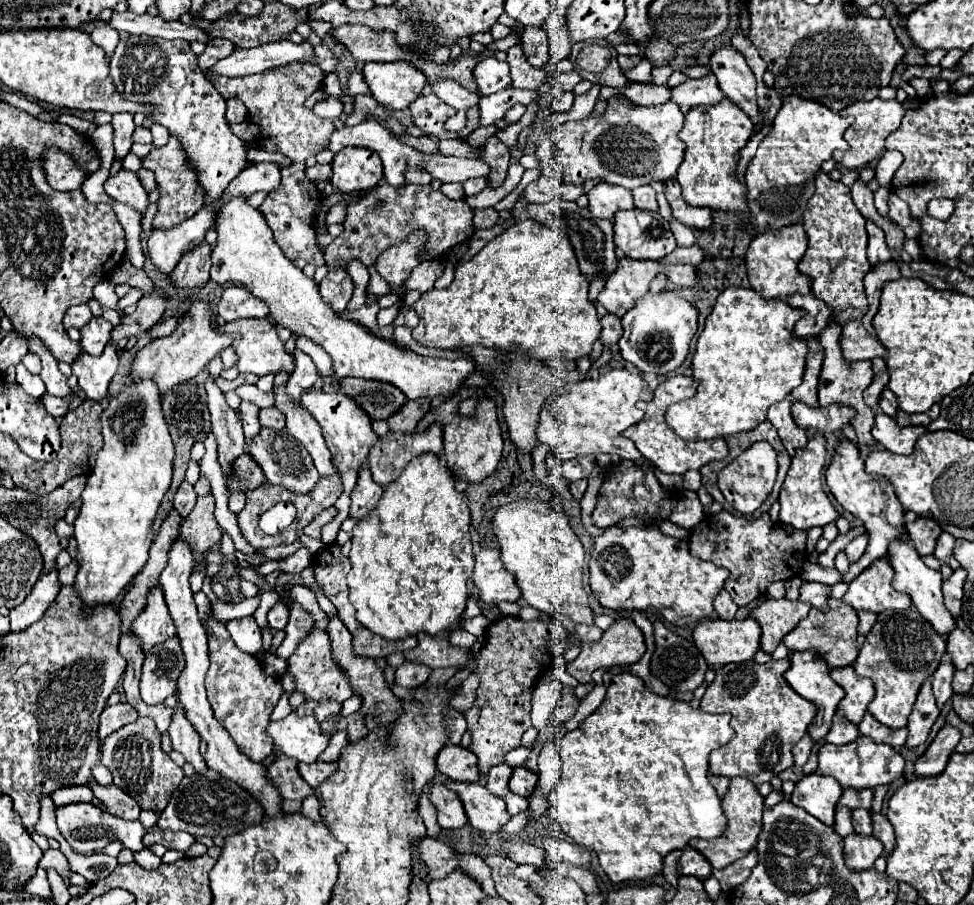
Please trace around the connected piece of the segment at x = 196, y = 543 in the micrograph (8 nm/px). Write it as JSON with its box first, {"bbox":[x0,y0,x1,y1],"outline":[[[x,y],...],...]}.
{"bbox":[182,494,220,570],"outline":[[[208,494],[198,498],[194,510],[182,524],[182,542],[186,542],[194,556],[194,570],[204,564],[204,554],[220,542],[220,526],[214,516],[215,500]]]}

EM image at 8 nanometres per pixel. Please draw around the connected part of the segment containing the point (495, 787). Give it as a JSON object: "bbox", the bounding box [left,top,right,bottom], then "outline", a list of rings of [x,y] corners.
{"bbox":[484,764,514,798],"outline":[[[498,764],[498,766],[494,766],[494,768],[486,774],[484,786],[486,786],[492,794],[504,798],[504,796],[510,792],[510,790],[508,790],[508,780],[510,780],[512,772],[514,772],[512,766],[508,766],[508,764]]]}

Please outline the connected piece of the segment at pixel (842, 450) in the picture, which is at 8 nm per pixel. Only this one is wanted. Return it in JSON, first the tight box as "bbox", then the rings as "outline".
{"bbox":[826,440,906,582],"outline":[[[844,440],[836,446],[836,454],[832,458],[832,464],[826,470],[826,482],[828,482],[828,488],[839,504],[858,520],[862,520],[862,524],[870,536],[870,544],[868,544],[868,550],[864,552],[864,556],[856,564],[852,564],[852,568],[844,574],[844,582],[850,582],[864,568],[868,568],[874,560],[888,558],[890,542],[906,538],[904,514],[902,514],[900,502],[896,500],[892,486],[880,482],[878,476],[870,476],[864,472],[864,460],[860,458],[858,448],[854,448],[854,444],[848,440]]]}

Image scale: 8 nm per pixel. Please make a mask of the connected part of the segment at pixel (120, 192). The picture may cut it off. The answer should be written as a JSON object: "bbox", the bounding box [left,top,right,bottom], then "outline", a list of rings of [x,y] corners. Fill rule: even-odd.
{"bbox":[104,170,148,218],"outline":[[[120,170],[118,176],[112,176],[106,180],[104,188],[106,188],[106,194],[112,196],[116,202],[128,204],[136,212],[140,212],[140,216],[144,218],[148,210],[148,190],[142,186],[136,172]]]}

